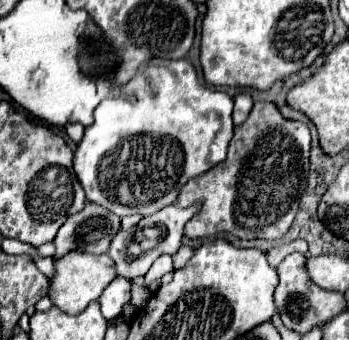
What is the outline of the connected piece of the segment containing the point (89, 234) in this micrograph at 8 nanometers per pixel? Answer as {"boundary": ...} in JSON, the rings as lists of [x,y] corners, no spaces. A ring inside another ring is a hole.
{"boundary":[[[90,204],[78,212],[68,216],[68,220],[60,226],[54,246],[56,254],[54,260],[60,260],[72,250],[88,252],[88,254],[102,254],[108,250],[110,240],[120,230],[120,218],[110,210],[102,208],[100,204]]]}

